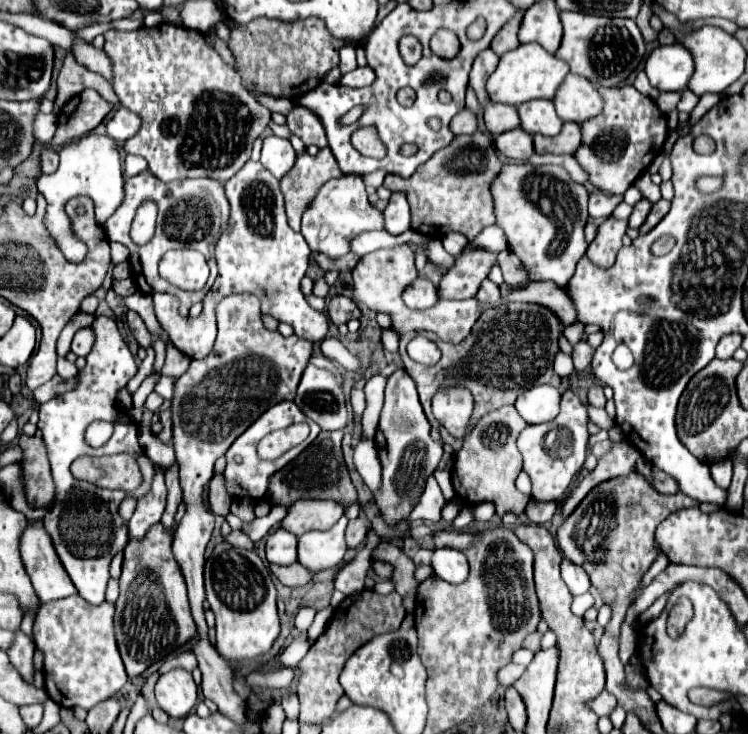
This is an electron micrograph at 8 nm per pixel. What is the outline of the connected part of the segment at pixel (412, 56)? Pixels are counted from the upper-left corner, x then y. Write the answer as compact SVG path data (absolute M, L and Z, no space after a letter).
M405 35L399 41L399 52L404 62L415 64L421 58L421 44L417 38Z

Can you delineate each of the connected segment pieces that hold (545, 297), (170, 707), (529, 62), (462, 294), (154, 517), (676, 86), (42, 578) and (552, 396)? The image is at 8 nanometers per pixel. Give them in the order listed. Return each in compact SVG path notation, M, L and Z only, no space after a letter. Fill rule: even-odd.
M527 282L521 288L515 288L505 296L505 302L533 302L543 304L559 316L559 320L565 326L577 324L577 310L567 298L567 290L561 286L555 286L553 282Z
M173 668L155 684L155 700L171 718L185 718L197 702L197 684L191 672Z
M521 44L519 48L509 50L507 54L501 56L497 70L487 80L487 92L493 102L511 104L511 106L519 106L523 102L529 102L535 98L553 100L553 96L557 94L559 86L563 84L567 72L569 72L567 62L549 54L539 44Z
M483 248L463 250L455 258L455 264L443 274L439 284L439 298L447 300L473 298L495 264L497 252L489 252Z
M155 466L157 474L151 484L151 492L143 498L139 498L137 508L129 520L129 538L143 538L143 534L161 520L165 502L167 502L167 488L163 480L163 472Z
M681 44L657 46L647 58L645 72L661 92L681 92L693 76L693 56Z
M41 522L25 528L19 550L39 602L45 604L77 594L71 578L67 578L67 572L59 564L51 538L45 534Z
M543 384L525 390L517 398L515 408L527 424L541 424L541 422L551 422L559 414L559 402L561 402L561 392L555 386Z

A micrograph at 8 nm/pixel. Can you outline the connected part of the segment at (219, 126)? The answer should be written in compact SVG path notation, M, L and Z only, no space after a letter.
M159 24L159 26L153 26L153 28L139 28L139 30L133 30L133 32L107 32L105 34L105 52L111 56L113 60L113 72L115 72L115 80L113 80L113 90L119 98L119 102L123 104L123 108L135 112L139 118L141 118L141 128L139 132L129 138L125 142L125 152L127 154L137 154L137 156L143 156L147 162L149 162L149 170L161 178L163 182L173 182L173 180L183 180L183 178L215 178L219 180L221 184L227 182L233 174L239 172L239 168L249 160L251 156L251 146L253 142L261 136L261 132L267 128L267 122L271 118L271 112L261 106L253 94L249 94L243 86L241 86L241 78L239 74L227 66L221 56L205 42L203 34L191 30L191 28L185 28L185 26L177 26L177 24Z

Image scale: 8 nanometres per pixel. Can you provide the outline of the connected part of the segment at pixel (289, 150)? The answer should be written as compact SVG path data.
M267 136L263 140L263 150L261 150L261 164L275 176L283 178L295 164L295 150L289 140L277 138L277 136Z

